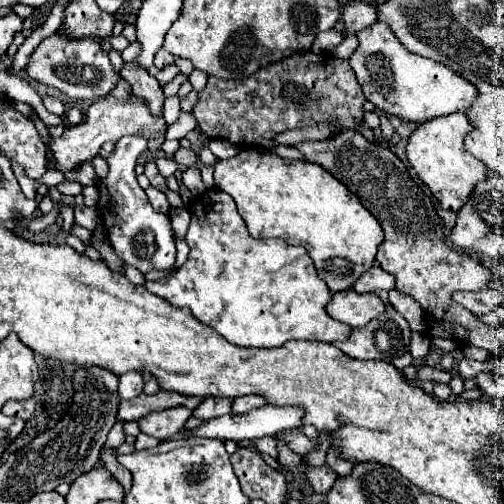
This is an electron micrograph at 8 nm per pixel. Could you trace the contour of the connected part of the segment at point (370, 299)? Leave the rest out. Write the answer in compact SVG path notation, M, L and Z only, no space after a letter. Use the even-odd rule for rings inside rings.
M350 289L334 293L326 305L326 313L350 327L362 327L384 313L384 303L374 293L356 293Z

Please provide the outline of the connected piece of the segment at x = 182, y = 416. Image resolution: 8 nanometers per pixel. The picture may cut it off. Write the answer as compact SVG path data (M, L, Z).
M182 407L162 409L158 413L148 413L146 417L142 417L142 421L138 421L138 427L142 433L152 435L160 441L166 441L184 429L184 423L190 415L192 415L192 411L182 409Z

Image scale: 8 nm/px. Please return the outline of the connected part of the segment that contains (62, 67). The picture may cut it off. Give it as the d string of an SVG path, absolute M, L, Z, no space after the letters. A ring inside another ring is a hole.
M52 35L36 47L26 71L38 83L56 87L72 99L100 99L120 81L120 73L114 71L108 53L102 51L96 39L64 39L60 35Z

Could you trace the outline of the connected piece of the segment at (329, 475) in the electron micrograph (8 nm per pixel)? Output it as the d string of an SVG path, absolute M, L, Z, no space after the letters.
M308 467L308 481L316 493L328 493L338 479L338 475L330 467Z

